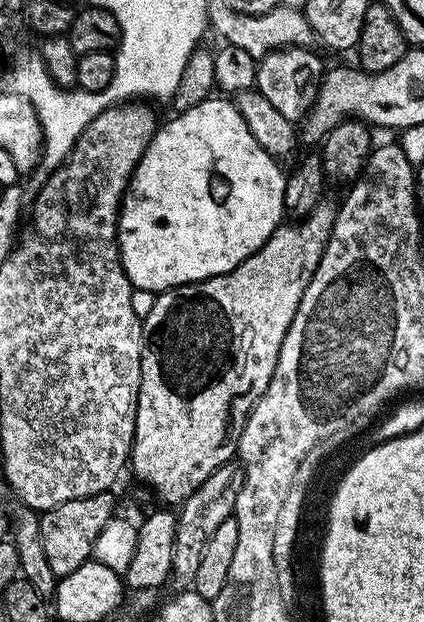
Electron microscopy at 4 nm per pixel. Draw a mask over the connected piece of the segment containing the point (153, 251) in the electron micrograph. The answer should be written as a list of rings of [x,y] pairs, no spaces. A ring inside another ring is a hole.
[[[213,95],[207,101],[198,103],[198,107],[190,107],[184,113],[176,113],[173,118],[173,121],[168,121],[165,125],[163,122],[157,128],[152,142],[146,147],[142,159],[137,163],[136,170],[132,173],[127,189],[124,190],[124,200],[120,202],[120,223],[118,226],[120,262],[123,263],[126,275],[136,289],[151,289],[153,291],[177,289],[179,285],[189,285],[195,281],[204,281],[208,277],[217,277],[228,273],[244,262],[251,253],[257,253],[268,242],[270,235],[281,224],[286,213],[284,207],[285,170],[280,170],[281,162],[270,156],[256,142],[254,135],[250,135],[242,115],[231,100],[220,95]]]

